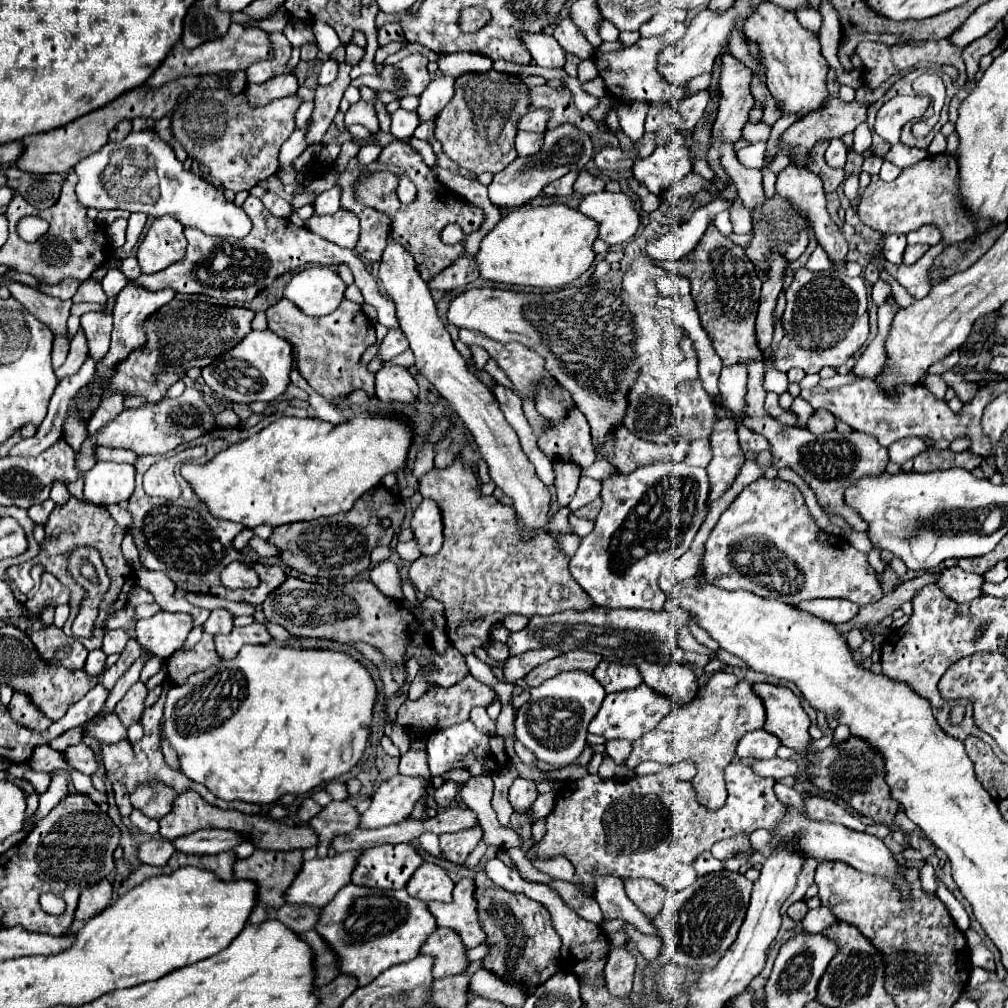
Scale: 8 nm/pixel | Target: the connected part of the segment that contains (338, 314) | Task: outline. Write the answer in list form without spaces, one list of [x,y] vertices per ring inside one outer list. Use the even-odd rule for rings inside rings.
[[[284,298],[266,310],[266,318],[268,328],[292,346],[298,372],[328,402],[338,396],[352,394],[358,388],[372,394],[374,374],[368,370],[366,364],[362,364],[362,354],[368,346],[376,344],[376,330],[374,322],[362,312],[358,304],[344,300],[334,314],[312,318]]]

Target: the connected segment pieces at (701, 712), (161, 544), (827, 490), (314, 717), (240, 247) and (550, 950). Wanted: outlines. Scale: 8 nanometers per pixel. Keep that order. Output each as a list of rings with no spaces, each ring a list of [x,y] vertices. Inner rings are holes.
[[[714,672],[708,686],[698,692],[698,696],[684,706],[684,710],[672,712],[660,720],[660,724],[638,738],[632,744],[632,752],[624,765],[636,768],[640,762],[654,760],[662,764],[676,764],[684,760],[692,760],[698,766],[698,774],[692,780],[692,788],[696,790],[696,800],[706,810],[718,810],[726,802],[726,786],[724,786],[724,768],[736,756],[736,742],[750,730],[758,730],[764,726],[766,714],[760,696],[754,692],[754,684],[748,680],[740,680],[728,672]]]
[[[140,456],[136,462],[136,490],[132,498],[128,500],[128,512],[132,514],[132,526],[130,534],[134,536],[134,544],[140,552],[140,562],[146,570],[160,570],[164,572],[180,590],[186,592],[202,592],[220,596],[234,602],[248,602],[248,604],[262,604],[272,590],[276,590],[284,580],[286,572],[280,564],[274,564],[268,576],[264,576],[264,592],[254,590],[228,590],[220,582],[220,570],[230,564],[232,560],[238,560],[242,554],[232,548],[234,536],[242,530],[242,526],[236,526],[234,522],[220,522],[208,514],[208,508],[198,502],[196,494],[190,492],[190,488],[182,488],[182,496],[176,500],[160,500],[160,498],[148,498],[142,490],[142,476],[150,468],[150,456]]]
[[[750,362],[748,366],[748,384],[746,384],[746,398],[744,398],[744,418],[742,424],[750,428],[756,434],[762,434],[770,442],[772,452],[772,466],[776,470],[790,468],[794,470],[816,494],[818,504],[826,516],[834,514],[844,518],[856,532],[866,532],[866,522],[854,512],[844,506],[844,490],[856,482],[858,478],[864,478],[868,474],[882,474],[888,464],[888,450],[876,442],[876,438],[860,432],[840,434],[838,430],[828,434],[812,434],[806,428],[798,426],[786,426],[770,418],[764,410],[764,398],[766,392],[762,390],[764,380],[764,362]]]
[[[244,646],[236,658],[196,672],[186,684],[168,690],[162,736],[178,754],[180,772],[204,784],[216,798],[272,806],[284,794],[308,794],[358,764],[368,742],[374,702],[374,680],[344,652]]]
[[[248,196],[242,208],[252,220],[252,230],[240,242],[220,240],[196,228],[184,228],[184,236],[188,240],[186,256],[180,262],[174,262],[172,266],[168,266],[166,270],[160,270],[152,276],[142,274],[130,282],[134,282],[136,286],[144,286],[150,292],[172,288],[174,292],[180,292],[180,294],[206,294],[206,296],[224,298],[224,300],[250,302],[258,292],[268,288],[278,276],[292,272],[296,268],[302,268],[308,264],[320,264],[320,266],[346,264],[356,278],[356,286],[360,288],[364,302],[376,308],[378,322],[384,324],[386,328],[400,328],[396,322],[396,308],[392,306],[392,300],[380,292],[378,282],[374,280],[370,272],[366,272],[364,262],[356,258],[352,250],[344,250],[332,242],[326,242],[318,234],[312,234],[308,228],[298,228],[284,218],[276,218],[270,210],[264,208],[260,198]]]
[[[482,870],[476,872],[474,884],[478,922],[486,934],[484,944],[490,946],[490,952],[482,958],[482,968],[490,970],[506,982],[522,984],[526,994],[530,996],[536,986],[544,984],[560,970],[560,938],[552,930],[548,910],[544,910],[544,906],[532,902],[524,894],[512,894],[500,890],[500,886],[492,886]],[[514,920],[518,926],[514,926]]]

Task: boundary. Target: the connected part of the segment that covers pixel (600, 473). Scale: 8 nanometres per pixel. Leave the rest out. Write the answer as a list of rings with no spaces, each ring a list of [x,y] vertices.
[[[596,460],[592,466],[582,468],[582,476],[590,476],[590,478],[596,478],[596,480],[604,480],[612,472],[618,472],[618,470],[608,460]]]

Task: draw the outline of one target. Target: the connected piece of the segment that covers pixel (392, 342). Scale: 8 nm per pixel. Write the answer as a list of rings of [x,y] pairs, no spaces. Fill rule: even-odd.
[[[388,330],[386,338],[380,344],[382,362],[386,362],[386,360],[390,360],[390,358],[394,358],[398,354],[402,354],[406,348],[408,348],[408,340],[402,334],[402,330]]]

